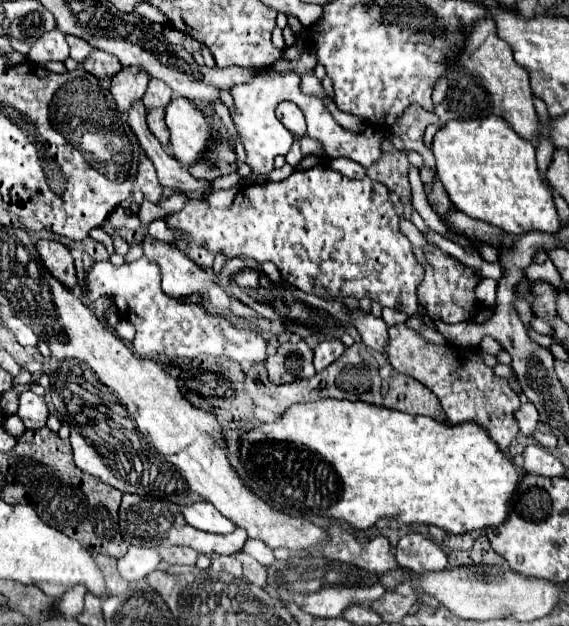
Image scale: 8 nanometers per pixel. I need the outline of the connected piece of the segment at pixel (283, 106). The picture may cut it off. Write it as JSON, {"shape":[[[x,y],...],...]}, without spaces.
{"shape":[[[281,102],[277,106],[277,118],[283,122],[283,126],[293,132],[295,136],[305,136],[307,134],[307,126],[305,126],[305,118],[303,112],[299,110],[297,104],[293,102]]]}

